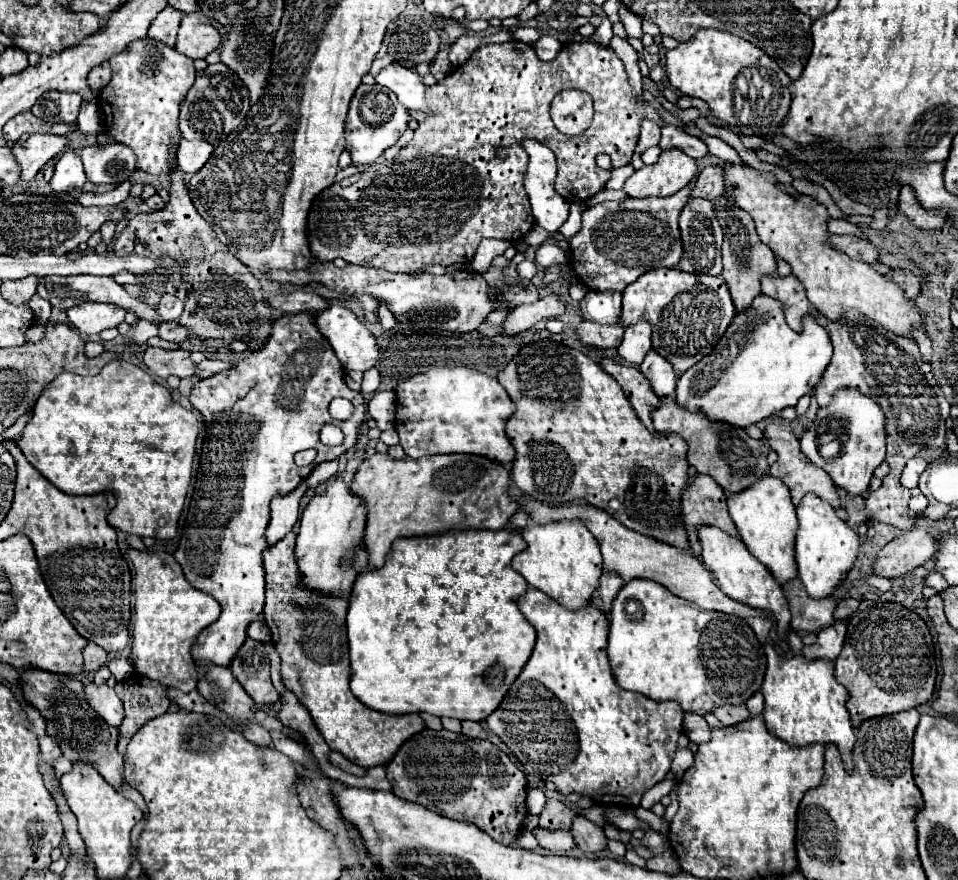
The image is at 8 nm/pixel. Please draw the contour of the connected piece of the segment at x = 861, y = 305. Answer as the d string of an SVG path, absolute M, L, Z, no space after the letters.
M726 164L724 176L726 196L750 212L760 240L792 266L792 274L804 284L810 304L828 320L840 322L846 310L858 310L896 336L916 338L916 332L924 332L924 316L896 282L876 272L870 264L854 262L846 254L830 248L826 230L830 216L820 202L796 192L794 186L780 184L770 172Z

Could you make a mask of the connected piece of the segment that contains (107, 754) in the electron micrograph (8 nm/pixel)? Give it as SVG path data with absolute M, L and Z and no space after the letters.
M28 668L20 674L20 688L24 700L36 708L44 722L46 722L46 734L56 738L62 756L66 756L72 764L74 762L86 762L92 764L106 782L110 782L116 790L120 790L124 782L124 758L116 750L118 740L118 728L108 726L98 712L94 712L86 700L84 686L80 680L76 680L70 674L54 674L40 668Z

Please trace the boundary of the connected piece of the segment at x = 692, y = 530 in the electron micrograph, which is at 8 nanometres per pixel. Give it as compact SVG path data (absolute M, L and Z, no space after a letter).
M694 474L688 478L686 488L682 490L680 510L690 542L690 552L694 556L700 556L700 542L696 536L696 528L700 524L712 524L732 536L738 536L726 508L726 492L712 480L712 476Z

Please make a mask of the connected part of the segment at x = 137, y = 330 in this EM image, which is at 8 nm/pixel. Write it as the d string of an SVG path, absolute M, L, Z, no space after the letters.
M138 320L138 322L136 322L136 326L132 328L130 340L132 340L132 344L142 346L142 344L146 344L146 340L148 340L148 338L152 338L152 336L156 336L156 334L158 334L158 332L156 332L156 328L152 328L152 324L150 324L148 320Z

